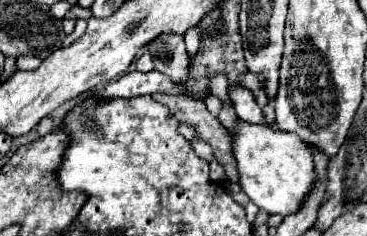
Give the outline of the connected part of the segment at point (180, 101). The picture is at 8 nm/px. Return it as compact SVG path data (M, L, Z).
M155 93L153 99L167 105L173 113L181 113L181 123L185 121L191 123L199 131L199 135L213 147L215 159L225 167L226 180L232 183L239 182L227 129L219 125L219 119L205 109L205 103L201 99L193 99L187 95L167 95L167 93Z

